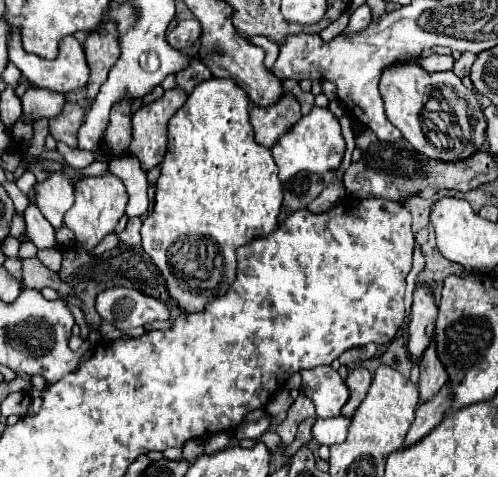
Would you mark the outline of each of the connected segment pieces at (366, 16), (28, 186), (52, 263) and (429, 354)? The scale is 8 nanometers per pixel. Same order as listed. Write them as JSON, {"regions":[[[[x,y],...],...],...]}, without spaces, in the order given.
{"regions":[[[[361,5],[357,7],[353,13],[351,13],[351,19],[349,19],[349,25],[347,29],[343,31],[343,35],[353,35],[353,33],[359,33],[363,29],[367,29],[371,23],[371,11],[367,5]]],[[[26,170],[17,181],[15,181],[15,185],[29,197],[31,193],[33,193],[33,189],[35,189],[35,185],[37,185],[37,179],[35,179],[35,175],[31,173],[31,171]]],[[[57,247],[53,249],[45,249],[37,253],[37,259],[41,259],[41,263],[45,267],[49,267],[51,271],[59,271],[61,269],[61,251]]],[[[435,339],[423,351],[419,367],[421,367],[419,393],[421,393],[421,403],[425,403],[425,401],[429,401],[429,397],[433,397],[449,381],[449,373],[447,373],[445,365],[441,363],[441,359],[437,355],[437,343],[435,343]]]]}

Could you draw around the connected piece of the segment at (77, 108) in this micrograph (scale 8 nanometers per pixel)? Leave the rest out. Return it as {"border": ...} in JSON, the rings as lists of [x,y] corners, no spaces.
{"border":[[[65,103],[65,109],[55,119],[49,119],[49,131],[51,135],[69,145],[77,147],[77,131],[85,121],[85,109],[79,103]]]}

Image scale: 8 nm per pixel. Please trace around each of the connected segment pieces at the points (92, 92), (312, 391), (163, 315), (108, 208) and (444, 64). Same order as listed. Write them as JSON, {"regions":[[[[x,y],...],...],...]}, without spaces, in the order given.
{"regions":[[[[107,21],[105,27],[97,29],[95,33],[89,33],[85,41],[85,53],[89,57],[89,67],[91,67],[91,79],[87,83],[85,97],[95,97],[105,83],[109,69],[117,63],[121,55],[119,47],[119,37],[117,37],[117,23]]],[[[315,367],[315,369],[303,369],[303,391],[309,395],[315,403],[317,417],[339,417],[343,405],[349,399],[349,391],[345,381],[339,377],[339,373],[331,367]]],[[[113,287],[97,295],[97,313],[117,329],[143,327],[151,321],[167,321],[169,309],[163,301],[143,295],[141,291]]],[[[105,173],[103,177],[85,177],[75,183],[75,203],[65,215],[65,225],[75,233],[75,243],[79,249],[91,251],[95,245],[99,245],[109,233],[115,231],[115,225],[125,215],[129,195],[121,179],[117,179],[111,173]]],[[[429,53],[429,55],[423,55],[423,57],[419,59],[419,63],[421,63],[423,69],[427,69],[427,71],[431,73],[431,71],[449,71],[449,69],[453,69],[455,59],[453,59],[453,55]]]]}

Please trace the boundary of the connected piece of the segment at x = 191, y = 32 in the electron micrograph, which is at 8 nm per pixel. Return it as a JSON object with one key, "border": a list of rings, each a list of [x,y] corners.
{"border":[[[197,19],[179,21],[177,27],[175,27],[171,33],[167,33],[167,41],[169,41],[175,49],[191,47],[199,37],[201,37],[201,23],[199,23]]]}

